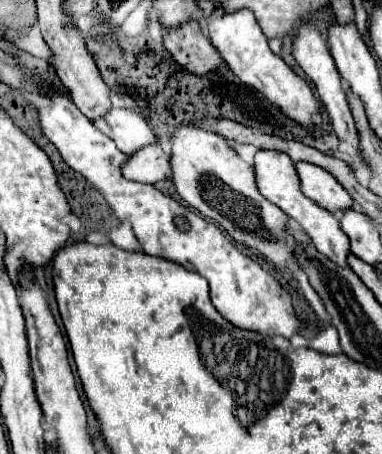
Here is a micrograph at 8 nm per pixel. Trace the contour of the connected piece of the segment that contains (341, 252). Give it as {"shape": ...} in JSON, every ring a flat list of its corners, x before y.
{"shape":[[257,151,255,173,257,173,257,187,259,187,261,195,267,197,269,201,273,201,277,207,285,209,285,213,289,213,291,219,295,219,305,229,305,233,311,237,311,241,315,243,319,253,329,257,339,267,349,267,347,265,347,255,351,253,349,237,343,233,339,219,335,219,333,213,321,209,317,203,313,203,309,197,305,197,301,193,295,163,281,151]]}

